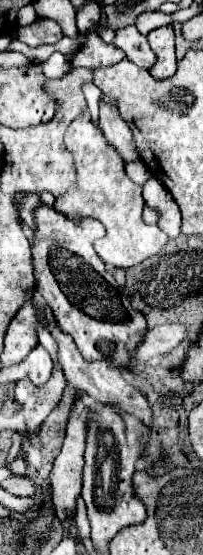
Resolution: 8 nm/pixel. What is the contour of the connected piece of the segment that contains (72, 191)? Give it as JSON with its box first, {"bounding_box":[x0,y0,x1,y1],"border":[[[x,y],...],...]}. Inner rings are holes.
{"bounding_box":[55,114,167,268],"border":[[[81,114],[69,124],[65,146],[75,160],[77,184],[55,198],[57,210],[63,210],[67,216],[75,218],[95,218],[107,228],[105,238],[95,242],[95,252],[107,266],[131,268],[149,256],[155,256],[167,244],[167,234],[161,232],[159,226],[149,226],[143,222],[141,186],[127,178],[123,158],[103,138],[101,130],[93,124],[89,114]]]}

